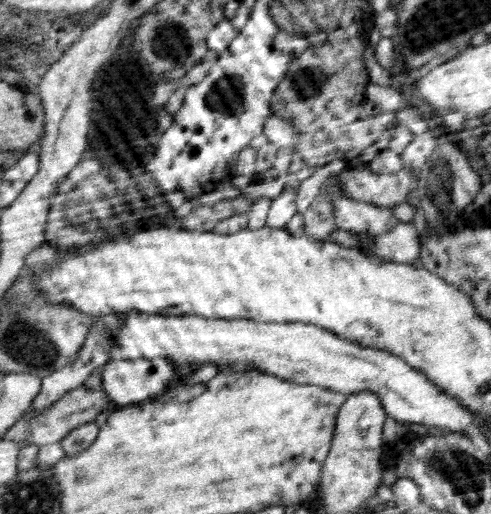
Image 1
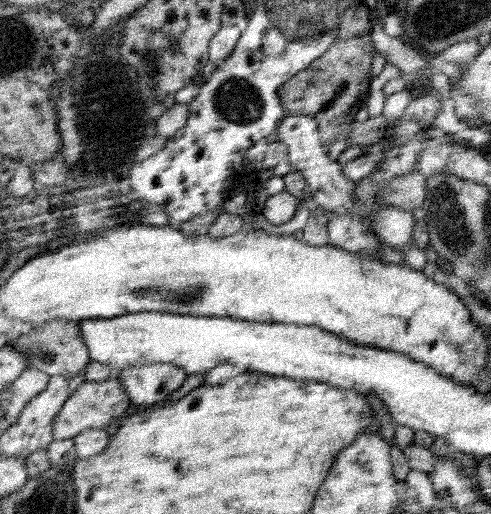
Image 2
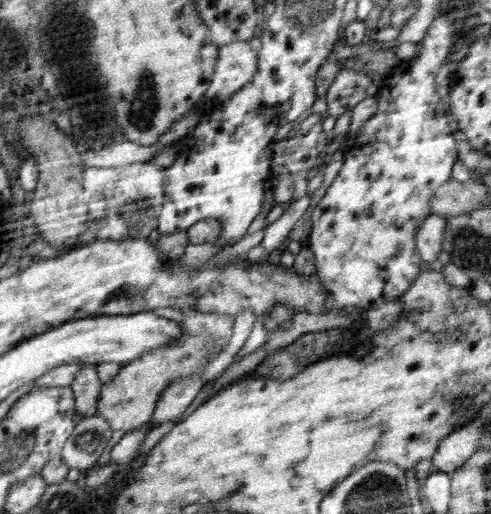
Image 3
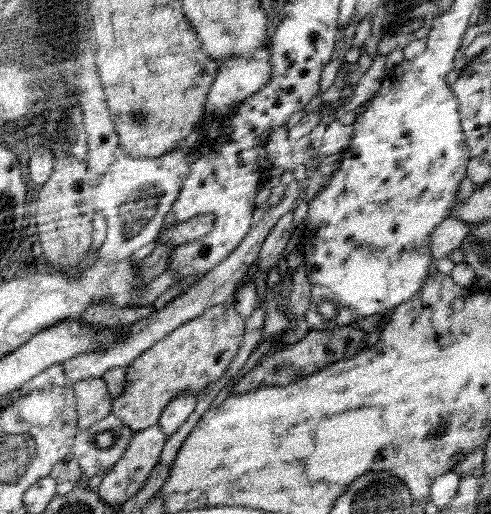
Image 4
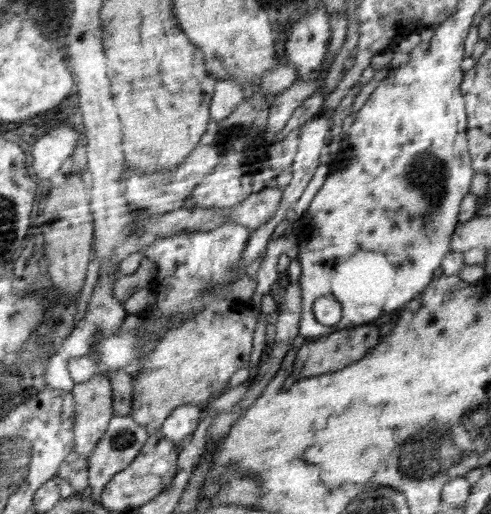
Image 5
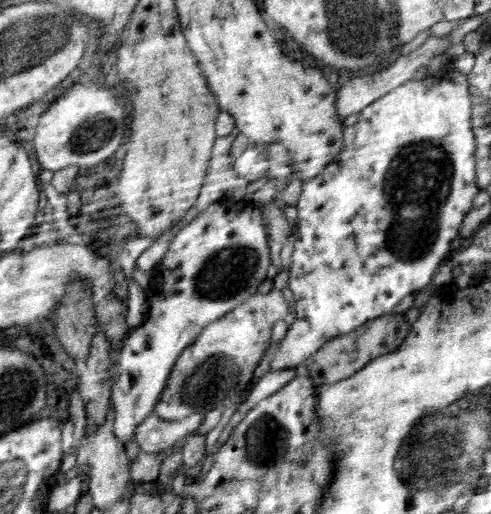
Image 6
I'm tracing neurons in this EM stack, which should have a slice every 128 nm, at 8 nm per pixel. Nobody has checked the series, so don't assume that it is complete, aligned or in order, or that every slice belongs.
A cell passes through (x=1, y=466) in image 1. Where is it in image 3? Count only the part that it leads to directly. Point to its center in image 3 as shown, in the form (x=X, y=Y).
(x=24, y=496)

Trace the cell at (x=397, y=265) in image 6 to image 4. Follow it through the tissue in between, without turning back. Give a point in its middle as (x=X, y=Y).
(x=395, y=186)

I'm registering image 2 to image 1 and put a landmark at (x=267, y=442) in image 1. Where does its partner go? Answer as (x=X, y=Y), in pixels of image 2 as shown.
(x=267, y=442)

